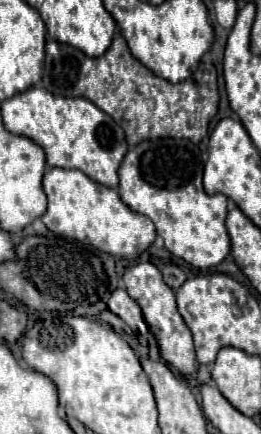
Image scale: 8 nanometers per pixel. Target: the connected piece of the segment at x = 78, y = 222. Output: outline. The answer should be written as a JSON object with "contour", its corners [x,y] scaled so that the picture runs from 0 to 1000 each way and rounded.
{"contour":[[[180,387],[165,406],[165,438],[180,447],[188,479],[157,498],[157,507],[195,535],[226,544],[303,553],[387,581],[464,590],[487,599],[525,594],[594,553],[594,516],[563,498],[510,488],[456,456],[448,438],[349,415],[310,392]]]}

